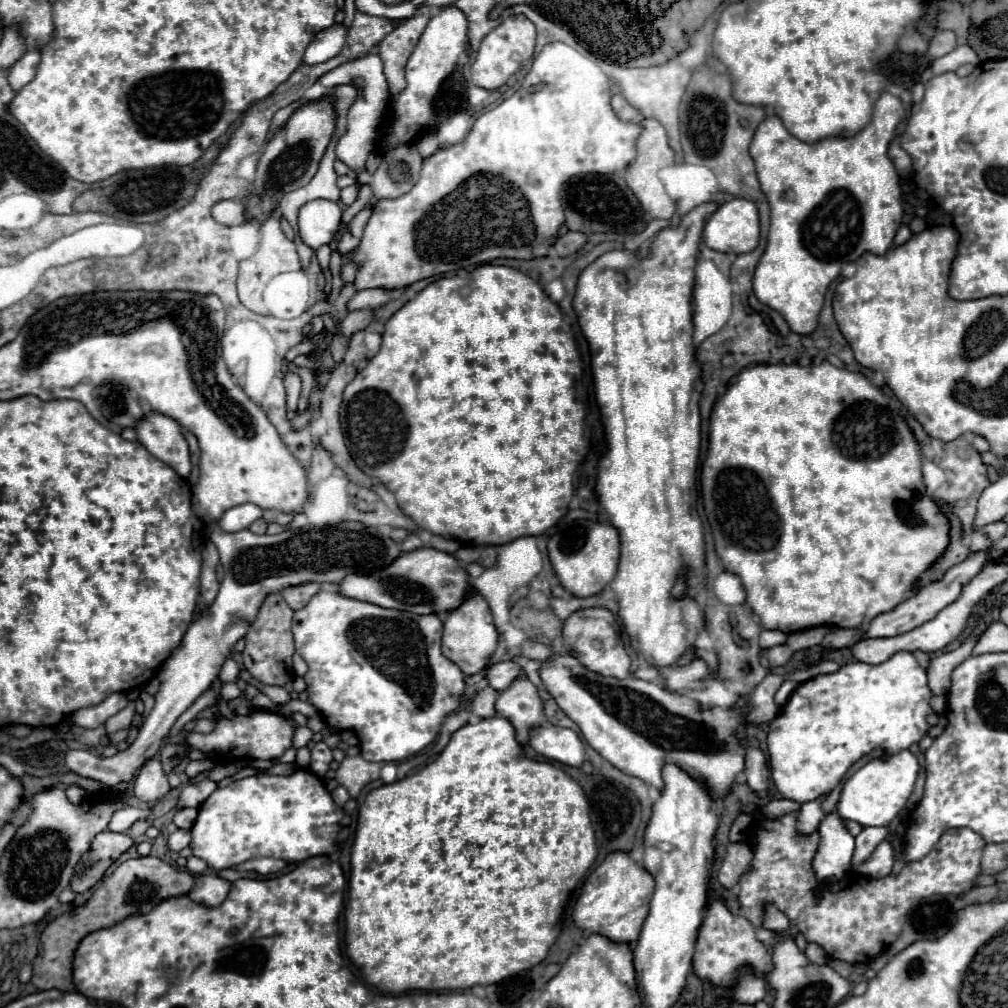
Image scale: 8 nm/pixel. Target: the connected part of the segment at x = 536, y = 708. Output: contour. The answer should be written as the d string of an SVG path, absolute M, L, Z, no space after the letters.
M528 677L514 679L514 683L500 693L496 711L514 725L516 737L522 745L528 743L528 731L544 721L542 699Z

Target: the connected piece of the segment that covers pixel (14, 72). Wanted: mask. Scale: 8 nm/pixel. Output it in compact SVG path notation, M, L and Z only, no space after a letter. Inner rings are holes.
M24 53L8 71L8 83L14 91L22 89L22 85L30 83L34 79L34 73L36 73L36 67L38 67L38 61L40 61L40 55L36 53Z

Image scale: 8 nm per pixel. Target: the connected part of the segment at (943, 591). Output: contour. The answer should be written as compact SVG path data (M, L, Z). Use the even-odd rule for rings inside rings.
M990 549L970 553L962 563L954 565L952 569L948 569L942 581L932 583L932 585L920 589L918 593L914 593L912 597L908 597L906 601L902 601L898 607L894 607L890 613L882 613L882 615L874 617L874 621L870 623L870 627L862 633L862 639L868 639L868 637L896 637L896 635L908 633L908 631L912 631L912 629L924 625L926 621L934 619L934 617L938 615L938 611L942 611L944 607L952 605L952 603L960 597L962 589L982 571L982 567L984 567L986 561L988 561L988 553L990 553Z

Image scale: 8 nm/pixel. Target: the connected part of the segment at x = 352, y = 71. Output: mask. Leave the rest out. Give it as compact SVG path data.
M368 53L362 59L350 61L350 65L342 65L342 69L334 69L330 73L326 73L324 77L318 79L318 83L322 83L324 87L334 87L340 83L350 83L354 85L362 95L350 107L348 112L348 121L346 133L340 137L338 145L336 145L336 155L340 161L344 161L348 167L362 171L366 157L376 149L378 143L378 135L380 135L380 127L386 119L386 111L388 111L388 103L390 103L390 93L388 93L388 83L386 77L382 73L382 61L378 61L378 53Z

